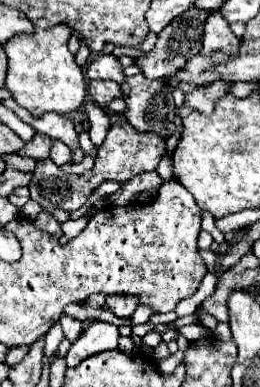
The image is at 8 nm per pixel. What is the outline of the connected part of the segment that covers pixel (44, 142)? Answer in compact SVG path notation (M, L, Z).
M37 133L21 151L19 155L21 157L31 157L31 159L47 159L49 151L51 151L51 145L53 145L53 139L49 135L41 135Z

